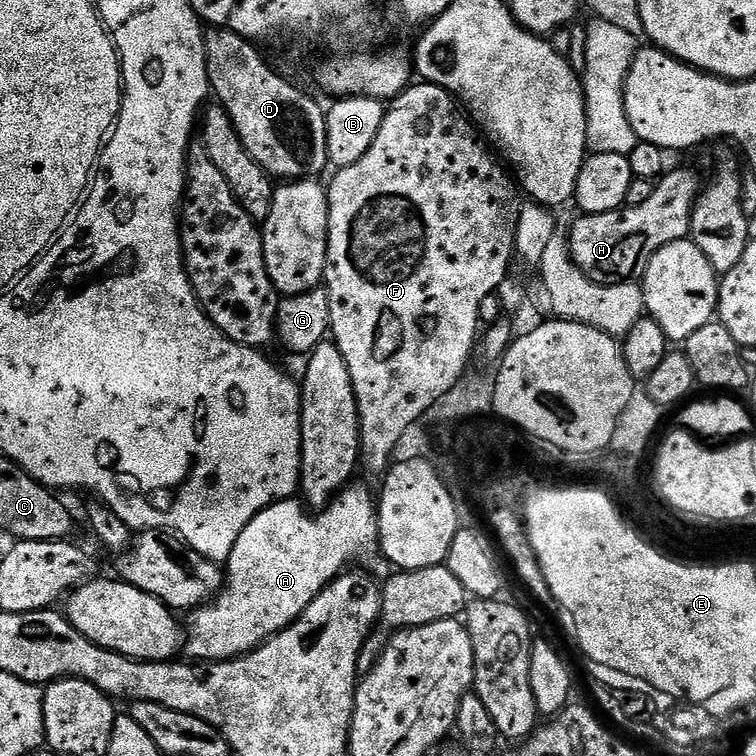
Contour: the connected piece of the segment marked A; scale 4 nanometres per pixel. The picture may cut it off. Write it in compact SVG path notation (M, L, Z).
M353 482L328 505L315 515L299 499L289 498L271 504L252 519L250 526L238 534L234 550L226 561L224 586L218 595L207 604L191 609L187 613L186 652L193 661L232 660L235 656L245 656L265 644L284 628L289 628L300 615L318 598L321 590L338 579L347 564L360 563L373 577L387 578L394 569L378 551L380 543L380 517L378 500L364 484Z

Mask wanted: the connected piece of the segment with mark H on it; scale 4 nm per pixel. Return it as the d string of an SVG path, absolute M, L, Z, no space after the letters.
M676 168L665 171L655 181L650 198L642 206L616 208L606 214L580 214L572 224L572 232L567 233L568 249L572 252L572 261L584 271L586 278L599 284L626 284L635 281L643 273L648 260L662 246L670 242L689 239L692 231L692 207L700 195L702 180L699 180L688 168Z

